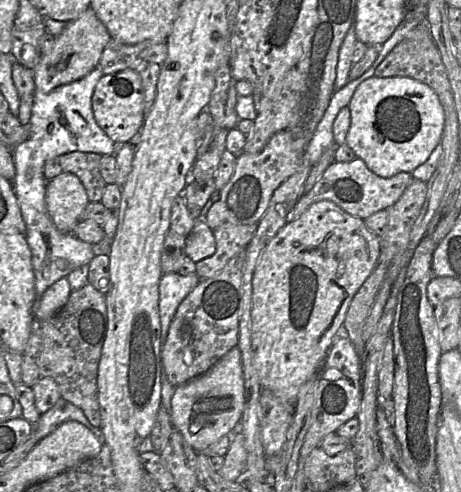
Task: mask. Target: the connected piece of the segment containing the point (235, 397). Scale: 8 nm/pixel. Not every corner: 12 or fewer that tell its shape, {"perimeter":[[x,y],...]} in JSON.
{"perimeter":[[236,346],[176,387],[174,429],[206,452],[245,407]]}

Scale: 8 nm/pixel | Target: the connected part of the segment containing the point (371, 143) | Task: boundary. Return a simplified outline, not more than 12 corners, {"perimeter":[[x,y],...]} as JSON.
{"perimeter":[[368,78],[345,144],[382,178],[441,143],[444,108],[412,78]]}

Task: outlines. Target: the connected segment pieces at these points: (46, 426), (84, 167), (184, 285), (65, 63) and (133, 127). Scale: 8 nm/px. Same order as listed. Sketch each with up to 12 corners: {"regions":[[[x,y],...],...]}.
{"regions":[[[63,398],[34,425],[36,442],[67,421],[83,424],[103,439],[82,410]],[[74,151],[45,163],[50,181],[72,173],[89,202],[100,202],[107,186],[102,155]],[[163,274],[159,283],[162,345],[179,305],[202,279]],[[88,7],[34,69],[34,98],[97,68],[110,40]],[[103,75],[92,95],[99,127],[137,146],[147,115],[140,75]]]}

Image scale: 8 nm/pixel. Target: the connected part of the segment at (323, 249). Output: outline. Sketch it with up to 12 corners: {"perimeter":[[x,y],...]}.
{"perimeter":[[322,200],[253,274],[252,363],[295,406],[381,240]]}

